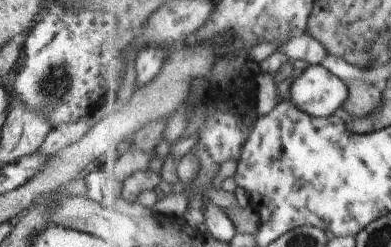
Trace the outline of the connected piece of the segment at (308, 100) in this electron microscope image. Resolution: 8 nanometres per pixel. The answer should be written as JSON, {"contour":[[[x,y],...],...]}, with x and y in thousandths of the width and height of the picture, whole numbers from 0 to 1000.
{"contour":[[[824,259],[767,287],[744,344],[744,409],[813,478],[877,453],[893,397],[890,328]]]}

